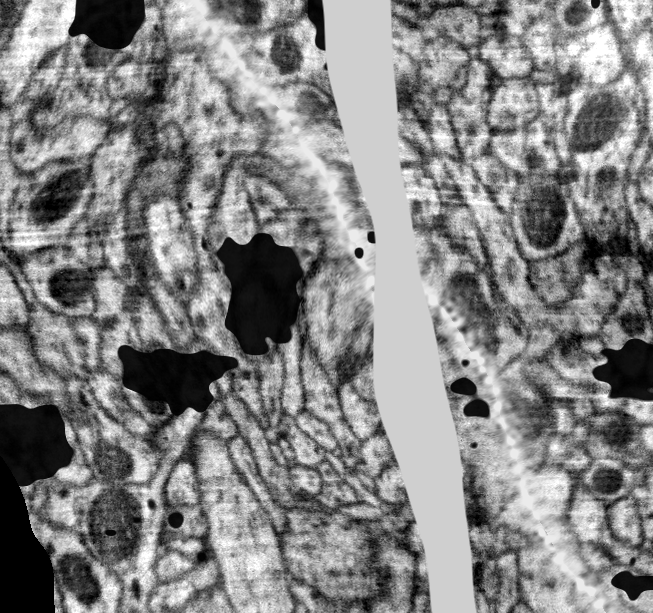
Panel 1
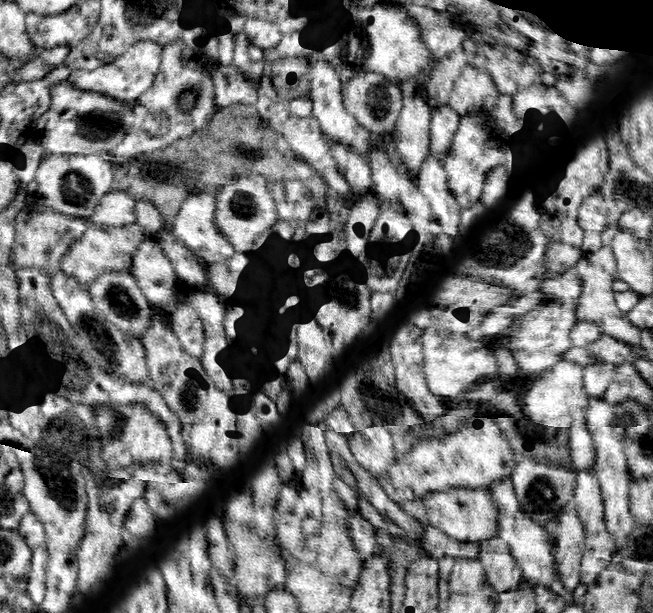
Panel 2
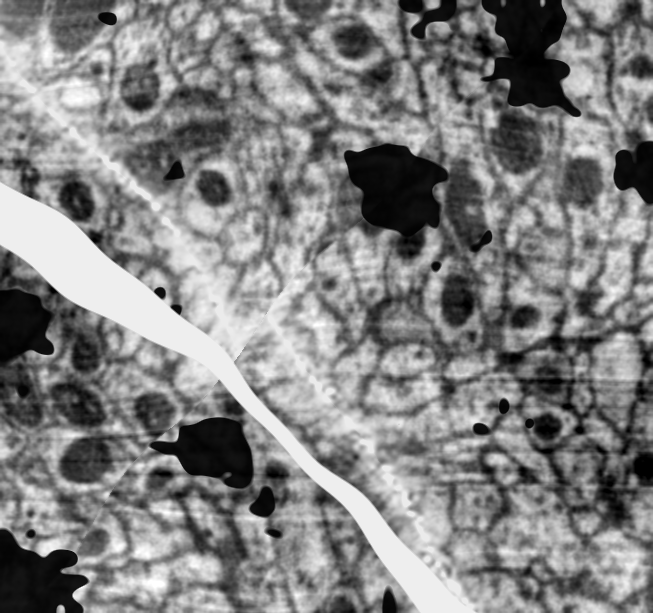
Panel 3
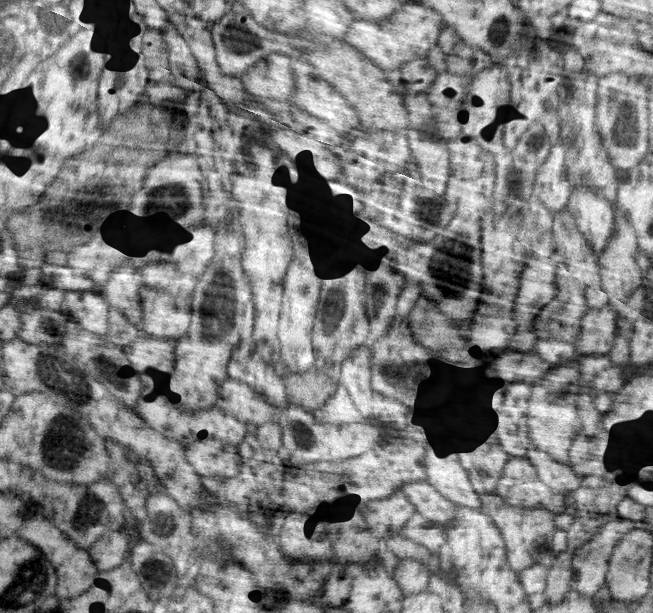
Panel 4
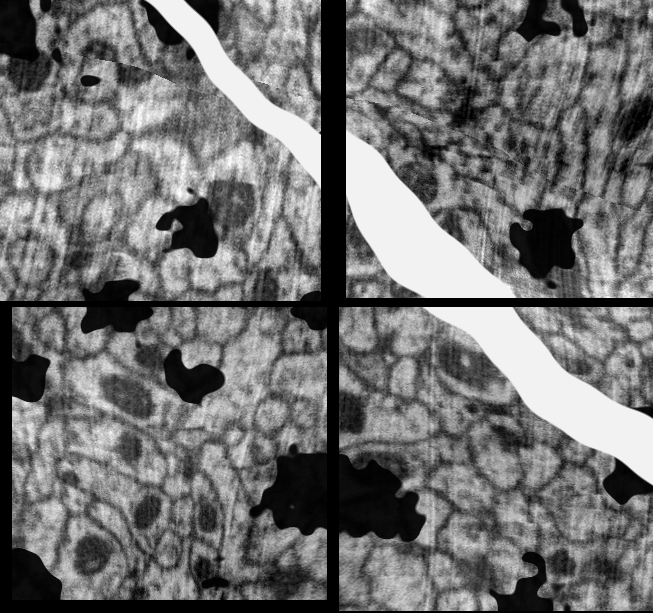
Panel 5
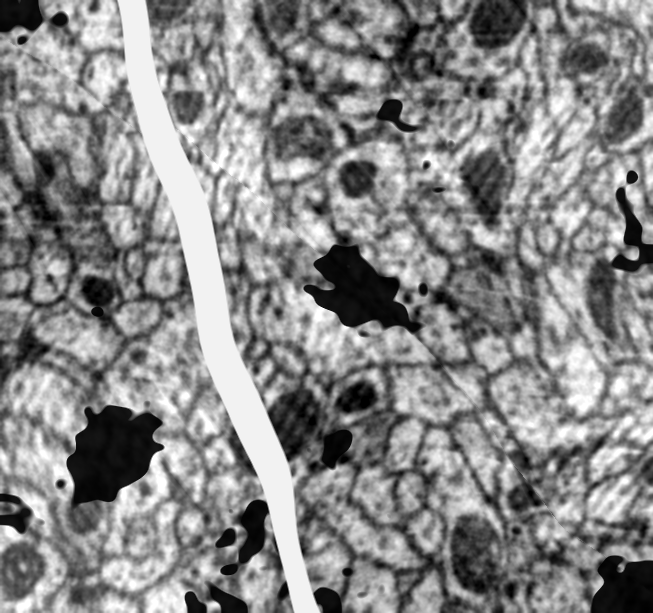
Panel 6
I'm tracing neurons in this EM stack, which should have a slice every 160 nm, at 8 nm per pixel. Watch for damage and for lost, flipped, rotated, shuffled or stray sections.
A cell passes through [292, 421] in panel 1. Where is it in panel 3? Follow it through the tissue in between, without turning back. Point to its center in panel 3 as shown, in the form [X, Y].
[260, 366]

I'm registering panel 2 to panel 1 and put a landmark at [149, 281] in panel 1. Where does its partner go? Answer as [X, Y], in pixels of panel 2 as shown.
[162, 208]

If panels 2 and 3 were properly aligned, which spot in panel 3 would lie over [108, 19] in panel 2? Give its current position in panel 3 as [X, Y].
[47, 40]

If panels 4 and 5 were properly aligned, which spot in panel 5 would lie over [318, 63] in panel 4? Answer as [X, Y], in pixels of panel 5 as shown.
[435, 57]

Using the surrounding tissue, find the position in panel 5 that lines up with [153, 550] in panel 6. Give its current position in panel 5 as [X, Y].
[181, 571]

